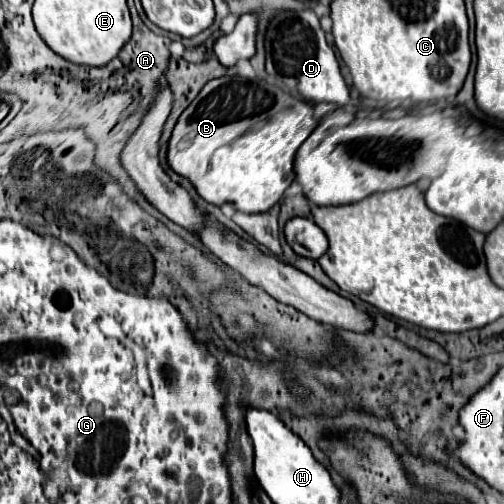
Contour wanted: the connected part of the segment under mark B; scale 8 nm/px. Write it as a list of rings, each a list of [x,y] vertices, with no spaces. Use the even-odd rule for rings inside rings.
[[[224,75],[208,81],[196,101],[192,101],[180,115],[170,137],[168,163],[178,175],[192,181],[204,201],[212,205],[232,203],[242,213],[266,213],[282,199],[284,191],[296,179],[296,151],[316,129],[316,125],[318,119],[314,117],[314,109],[306,101],[294,99],[290,93],[284,93],[280,87],[262,79]]]

